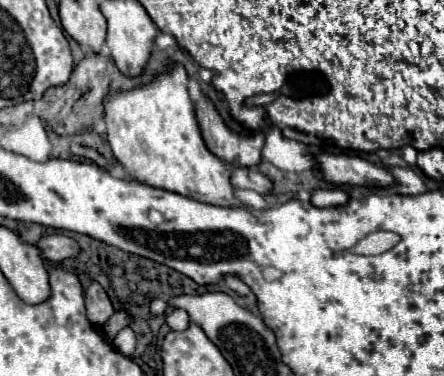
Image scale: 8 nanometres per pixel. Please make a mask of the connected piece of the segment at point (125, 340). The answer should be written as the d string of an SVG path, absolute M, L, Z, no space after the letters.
M124 327L116 337L114 337L114 347L122 353L122 355L132 355L136 349L136 335L130 327Z

